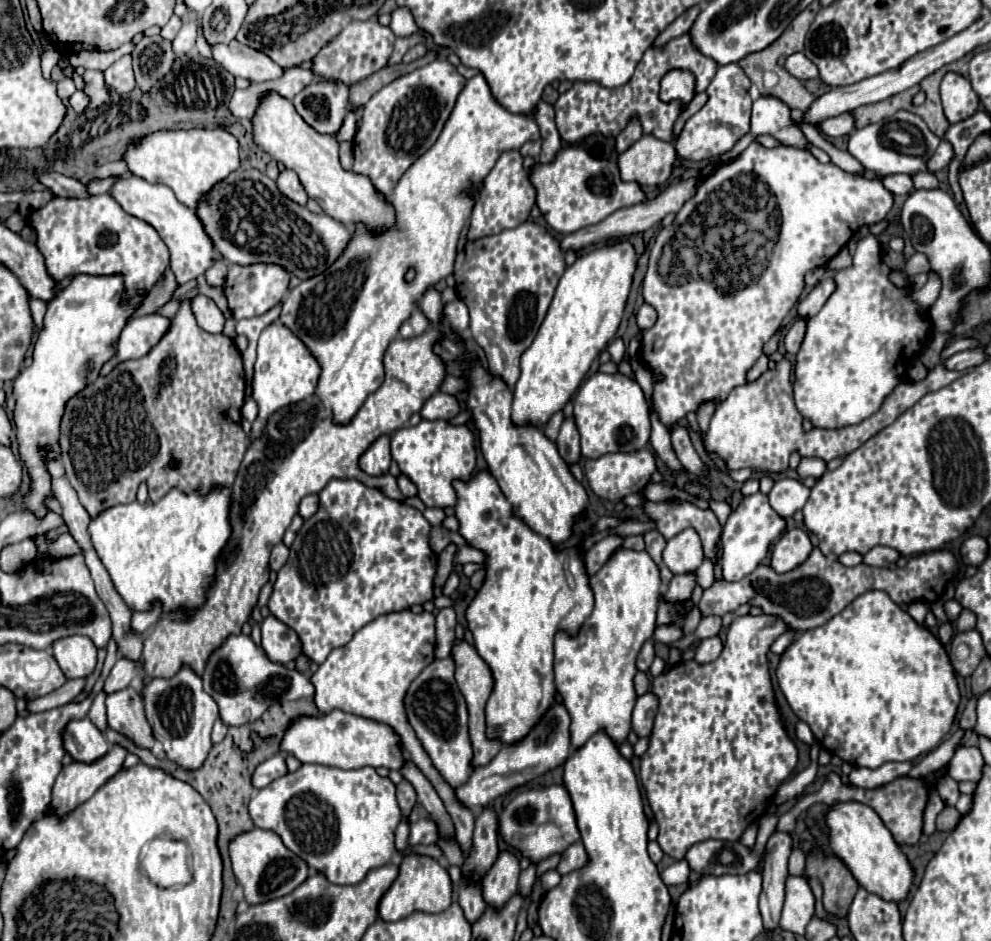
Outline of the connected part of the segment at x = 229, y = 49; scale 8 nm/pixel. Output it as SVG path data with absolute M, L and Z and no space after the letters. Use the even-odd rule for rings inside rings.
M233 40L229 46L227 44L211 46L211 54L215 62L227 68L227 72L231 72L233 76L247 78L251 82L275 80L283 74L281 66L277 66L269 56L249 46L243 46L237 40Z

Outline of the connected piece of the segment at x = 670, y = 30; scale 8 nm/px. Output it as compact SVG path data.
M693 6L693 8L689 8L687 12L683 12L675 22L671 22L671 24L657 36L657 40L653 42L653 48L663 48L669 40L687 34L689 28L693 26L693 22L695 22L695 18L697 18L699 12L701 12L699 6Z

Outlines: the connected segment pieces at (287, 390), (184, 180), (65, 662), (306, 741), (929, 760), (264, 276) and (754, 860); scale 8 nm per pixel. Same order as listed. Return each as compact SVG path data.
M275 320L263 334L259 336L257 344L257 362L255 362L255 376L253 376L253 398L259 404L259 416L253 424L253 430L249 438L257 438L263 432L263 426L267 422L267 416L273 414L277 408L283 408L287 404L299 402L315 392L315 386L319 382L321 366L315 362L315 356L287 326L283 326L279 320Z
M157 130L155 134L145 134L143 138L131 142L121 160L127 168L147 182L167 184L179 202L195 208L199 196L211 190L213 184L229 176L229 172L239 168L239 142L225 130Z
M87 636L59 638L53 642L53 656L67 678L89 676L97 664L97 648Z
M331 710L329 714L321 716L299 716L295 718L283 738L281 738L281 752L293 754L299 762L311 764L325 764L337 768L363 768L363 766L385 766L389 770L399 770L403 764L403 756L397 748L399 734L381 722L367 720L343 710Z
M957 730L949 740L941 742L941 746L937 746L937 748L935 748L933 752L929 752L919 764L915 764L915 766L911 768L909 776L911 776L911 778L925 778L929 772L935 772L935 770L947 766L949 760L951 760L951 756L953 756L953 752L955 752L955 746L957 746L961 734L963 734L963 732Z
M229 264L229 276L223 284L225 296L229 300L229 310L235 320L243 318L255 318L259 314L265 314L271 310L271 306L277 306L283 296L287 294L289 274L275 264L253 264L253 266L235 266Z
M785 804L779 806L779 812L777 814L765 814L761 818L761 828L759 828L759 834L757 834L757 842L753 848L747 848L739 842L723 842L723 840L703 840L703 842L697 842L695 846L691 846L685 854L685 860L689 862L689 868L699 872L699 874L713 874L713 876L723 876L723 874L747 874L751 870L757 868L759 864L759 856L767 844L767 838L775 832L775 826L777 826L777 820L779 816L787 810Z

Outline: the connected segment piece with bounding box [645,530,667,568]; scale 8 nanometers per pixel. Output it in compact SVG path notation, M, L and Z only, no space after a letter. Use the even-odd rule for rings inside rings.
M657 530L645 534L645 550L647 550L647 554L649 554L661 568L663 568L661 552L663 552L663 548L665 548L665 542L667 542L667 540L665 540Z

